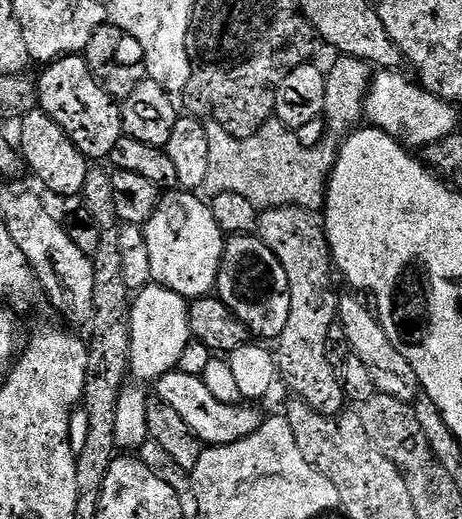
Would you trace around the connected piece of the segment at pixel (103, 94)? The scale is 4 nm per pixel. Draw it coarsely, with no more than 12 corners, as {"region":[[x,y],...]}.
{"region":[[81,54],[37,76],[38,106],[87,160],[124,134]]}

